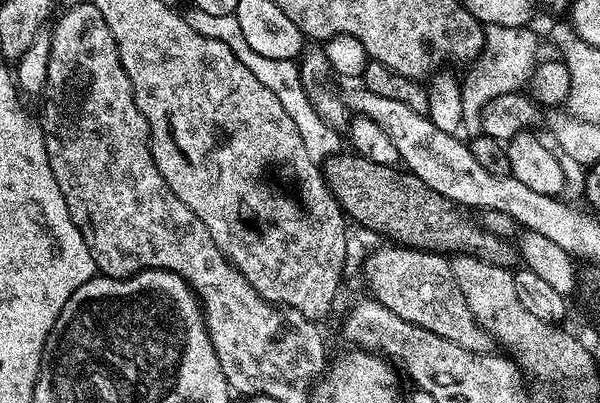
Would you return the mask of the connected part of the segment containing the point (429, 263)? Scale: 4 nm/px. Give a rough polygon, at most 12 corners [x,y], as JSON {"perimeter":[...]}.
{"perimeter":[[369,253],[370,295],[470,352],[491,352],[450,259]]}

